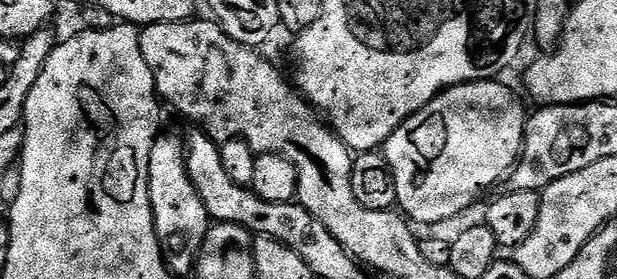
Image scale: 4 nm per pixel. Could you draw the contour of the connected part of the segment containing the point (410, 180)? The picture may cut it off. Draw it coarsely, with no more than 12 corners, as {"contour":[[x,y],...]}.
{"contour":[[451,85],[386,140],[397,208],[458,217],[518,164],[528,109]]}

